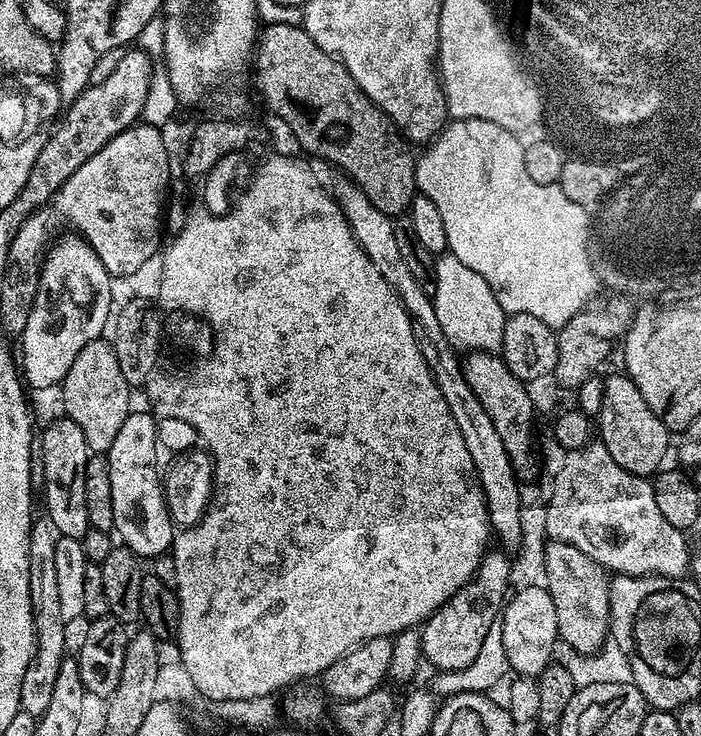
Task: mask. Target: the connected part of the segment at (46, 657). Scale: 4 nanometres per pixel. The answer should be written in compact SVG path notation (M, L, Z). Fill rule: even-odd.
M40 514L32 521L30 530L30 602L36 627L36 649L26 674L22 674L20 706L23 712L34 717L41 717L50 704L54 682L57 681L59 667L65 660L64 647L68 644L68 632L61 615L61 599L58 598L58 562L56 547L61 534L47 514Z

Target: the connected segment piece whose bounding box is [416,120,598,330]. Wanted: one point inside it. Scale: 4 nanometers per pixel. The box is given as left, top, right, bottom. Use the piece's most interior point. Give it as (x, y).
(529, 247)

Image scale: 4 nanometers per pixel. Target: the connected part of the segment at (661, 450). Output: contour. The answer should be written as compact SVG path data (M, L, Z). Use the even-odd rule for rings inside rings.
M627 374L607 377L604 383L604 397L598 415L598 436L604 448L610 450L610 458L622 466L622 470L630 470L635 476L651 477L665 463L668 456L668 436L670 430L662 422L650 406L646 406L646 398L642 398L642 390L634 386Z

